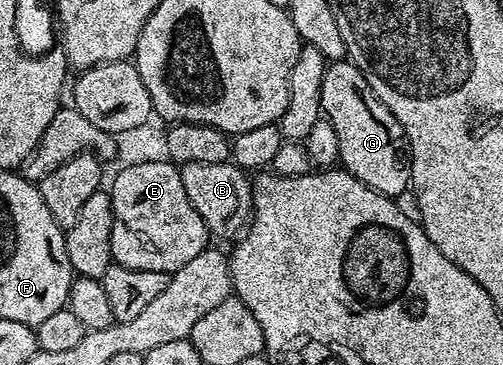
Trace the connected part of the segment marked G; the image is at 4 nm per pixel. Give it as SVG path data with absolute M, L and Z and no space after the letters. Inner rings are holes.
M349 61L331 62L324 73L320 101L324 118L332 123L333 129L336 129L339 142L337 162L346 172L352 177L364 181L364 185L376 189L382 195L396 197L407 191L410 187L410 156L406 134L400 121L396 121L396 117L392 117L388 105L384 105L384 101L380 101L380 97L376 97L376 93L372 93L372 85L368 85L364 73L360 73L358 66Z

